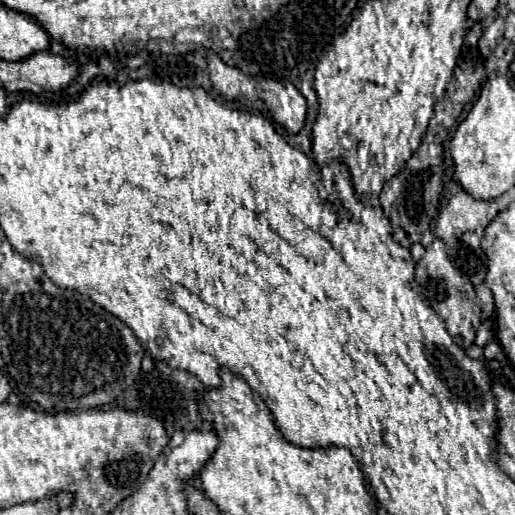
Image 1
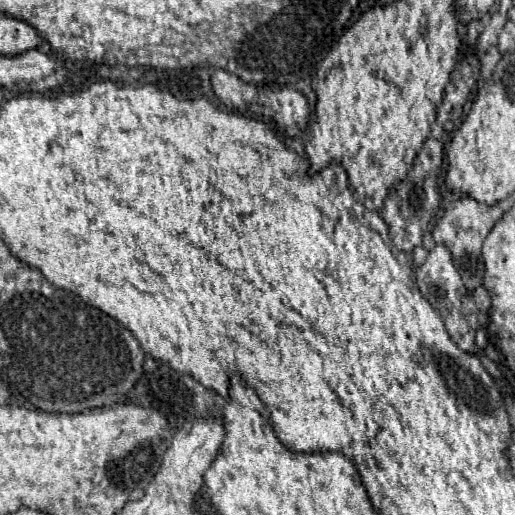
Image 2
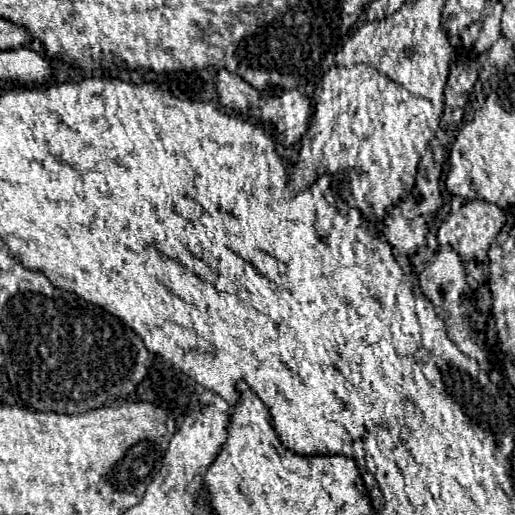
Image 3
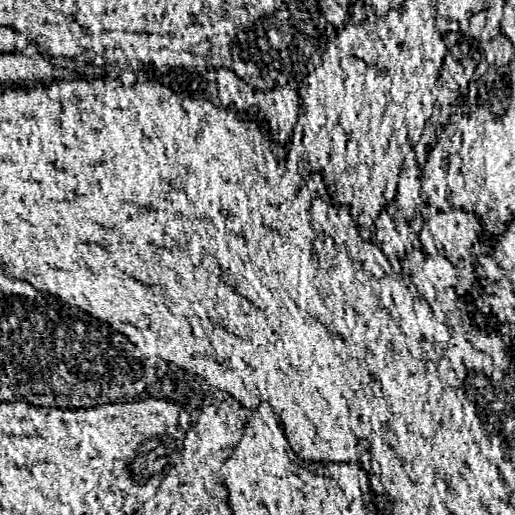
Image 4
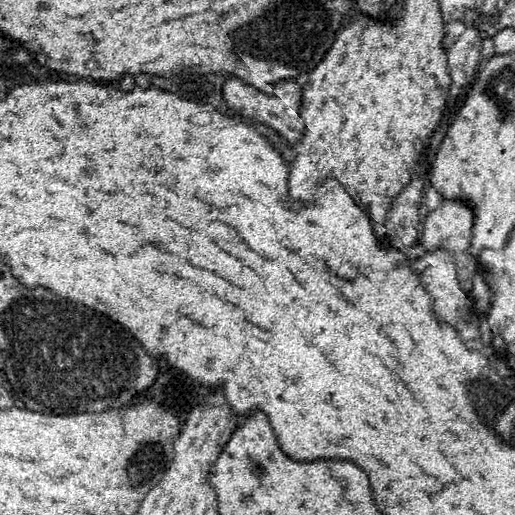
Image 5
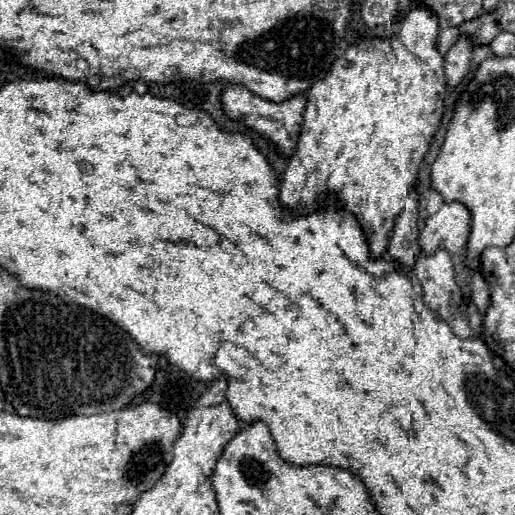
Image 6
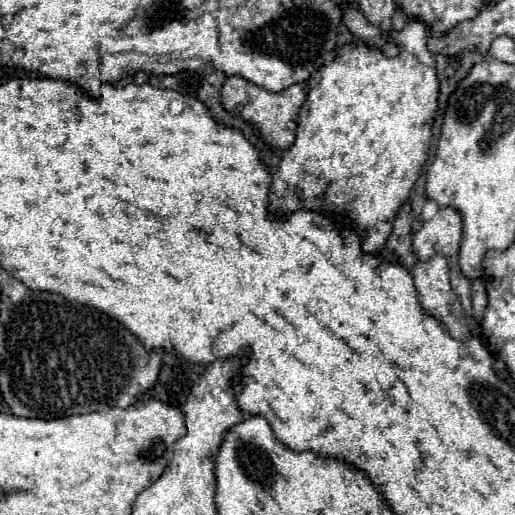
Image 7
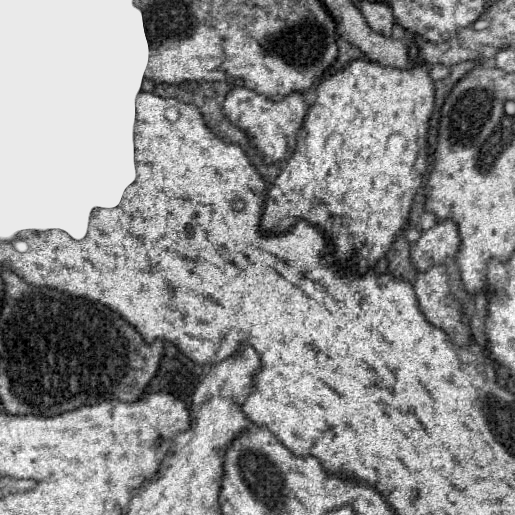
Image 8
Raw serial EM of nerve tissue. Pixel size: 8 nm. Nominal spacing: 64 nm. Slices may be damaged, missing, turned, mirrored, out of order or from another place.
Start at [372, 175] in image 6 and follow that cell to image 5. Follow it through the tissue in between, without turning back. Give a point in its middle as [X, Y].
[365, 117]

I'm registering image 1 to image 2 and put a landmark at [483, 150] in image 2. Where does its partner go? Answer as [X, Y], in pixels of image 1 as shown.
[480, 148]

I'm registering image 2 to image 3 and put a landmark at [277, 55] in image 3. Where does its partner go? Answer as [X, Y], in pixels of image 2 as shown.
[271, 56]

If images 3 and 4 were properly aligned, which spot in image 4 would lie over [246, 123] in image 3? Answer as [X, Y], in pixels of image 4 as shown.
[242, 118]

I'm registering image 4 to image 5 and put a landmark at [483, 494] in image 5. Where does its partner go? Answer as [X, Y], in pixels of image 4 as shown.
[478, 492]

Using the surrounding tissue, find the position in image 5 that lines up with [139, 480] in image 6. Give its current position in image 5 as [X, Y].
[142, 477]

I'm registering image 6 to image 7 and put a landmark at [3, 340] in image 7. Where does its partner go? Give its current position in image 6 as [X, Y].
[1, 341]

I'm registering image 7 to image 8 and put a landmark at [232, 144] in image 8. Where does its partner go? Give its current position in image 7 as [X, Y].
[230, 138]

